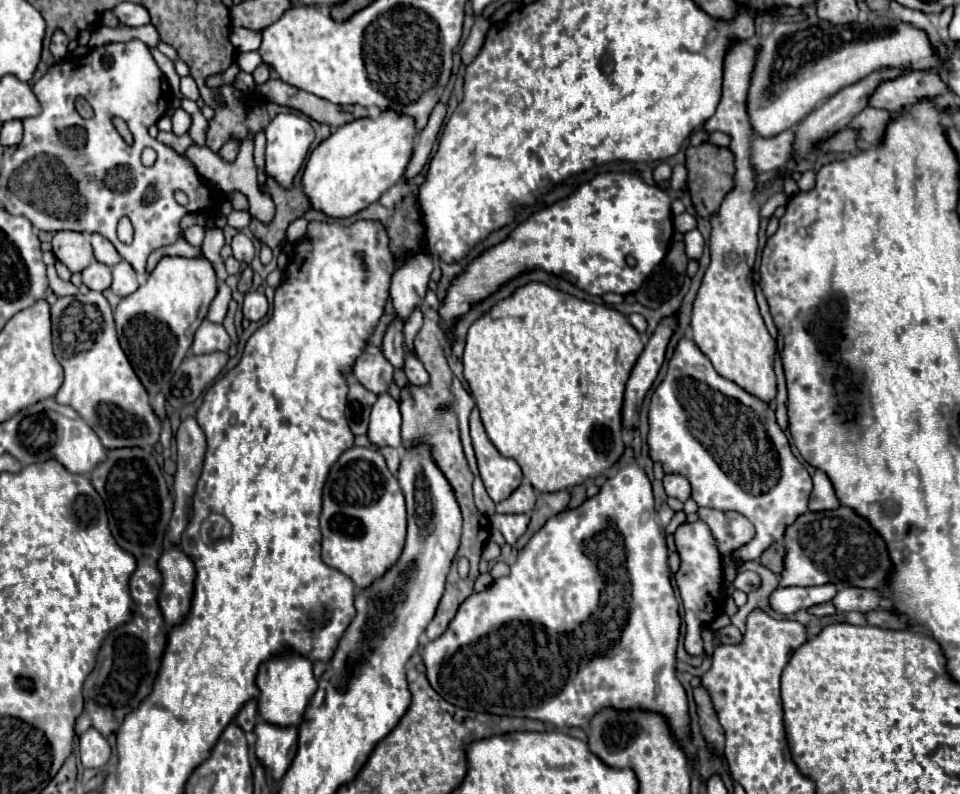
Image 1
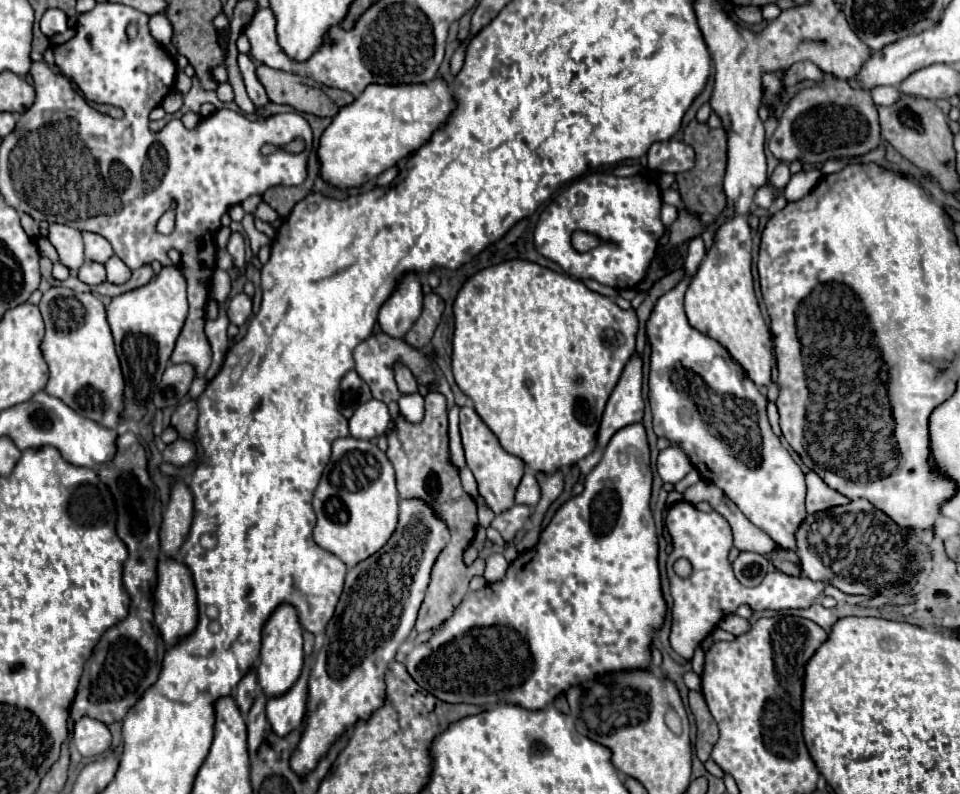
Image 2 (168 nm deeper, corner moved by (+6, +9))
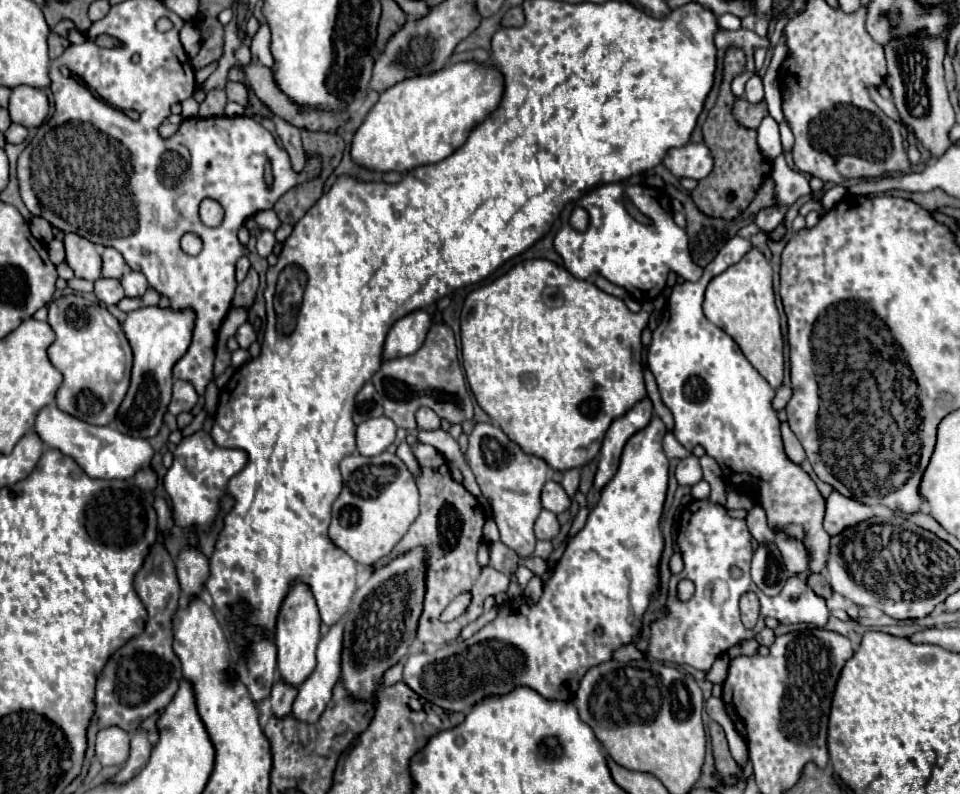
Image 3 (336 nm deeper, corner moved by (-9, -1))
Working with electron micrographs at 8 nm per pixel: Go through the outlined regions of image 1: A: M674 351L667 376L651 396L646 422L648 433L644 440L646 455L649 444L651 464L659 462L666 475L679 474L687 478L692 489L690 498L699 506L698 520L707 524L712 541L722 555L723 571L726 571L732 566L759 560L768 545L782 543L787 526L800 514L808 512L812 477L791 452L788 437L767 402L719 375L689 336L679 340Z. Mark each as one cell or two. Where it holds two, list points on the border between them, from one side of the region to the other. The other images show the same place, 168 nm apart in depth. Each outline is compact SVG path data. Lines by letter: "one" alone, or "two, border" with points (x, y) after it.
A: two, border (699, 507), (738, 511), (754, 528), (750, 539), (728, 554), (722, 555)

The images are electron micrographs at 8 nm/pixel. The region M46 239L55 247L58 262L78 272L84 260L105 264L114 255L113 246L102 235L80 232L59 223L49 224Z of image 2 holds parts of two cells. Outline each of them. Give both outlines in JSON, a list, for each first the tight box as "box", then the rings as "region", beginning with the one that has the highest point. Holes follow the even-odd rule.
[{"box":[46,224,84,272],"region":[[[49,224],[49,235],[46,239],[55,247],[58,262],[67,269],[78,272],[84,263],[84,242],[82,232],[68,225]]]},{"box":[82,232,114,264],"region":[[[82,232],[84,260],[105,264],[114,255],[113,246],[102,235]]]}]

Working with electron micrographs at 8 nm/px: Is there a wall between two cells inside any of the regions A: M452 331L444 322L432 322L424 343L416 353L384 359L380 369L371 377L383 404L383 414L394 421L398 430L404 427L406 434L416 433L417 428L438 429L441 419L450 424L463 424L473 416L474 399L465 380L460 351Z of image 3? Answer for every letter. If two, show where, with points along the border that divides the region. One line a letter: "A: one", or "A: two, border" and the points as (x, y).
A: two, border (440, 420), (429, 407), (420, 406), (414, 414), (417, 427)

